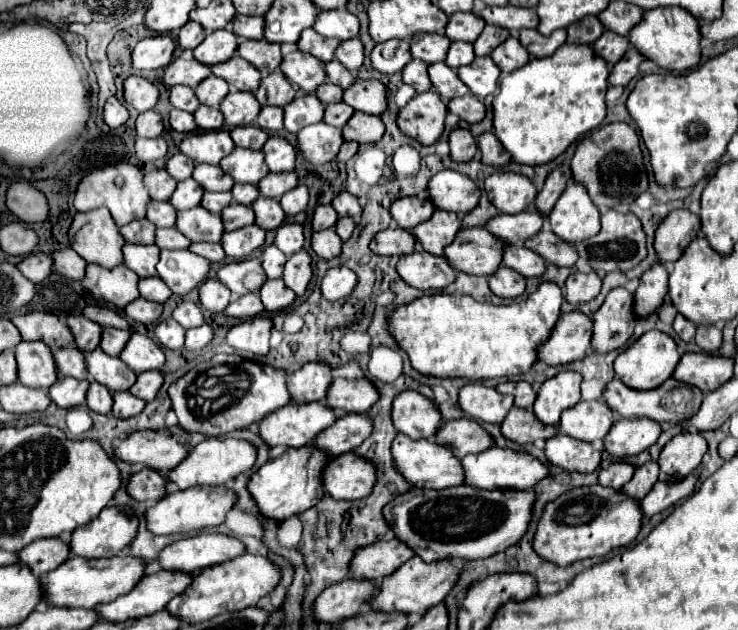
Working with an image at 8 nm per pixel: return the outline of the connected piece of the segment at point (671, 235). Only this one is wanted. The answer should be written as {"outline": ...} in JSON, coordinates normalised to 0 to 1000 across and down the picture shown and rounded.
{"outline":[[[913,332],[889,363],[886,395],[892,402],[892,414],[900,421],[921,411],[927,395],[946,376],[946,370],[949,344],[932,332]]]}

